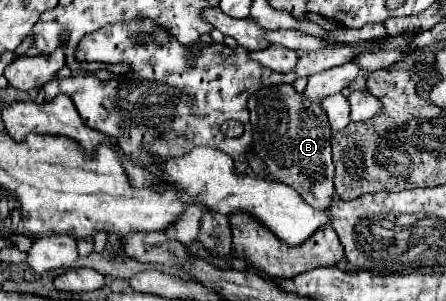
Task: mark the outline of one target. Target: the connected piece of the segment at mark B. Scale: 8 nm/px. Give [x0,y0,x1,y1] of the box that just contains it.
[248,84,334,210]

